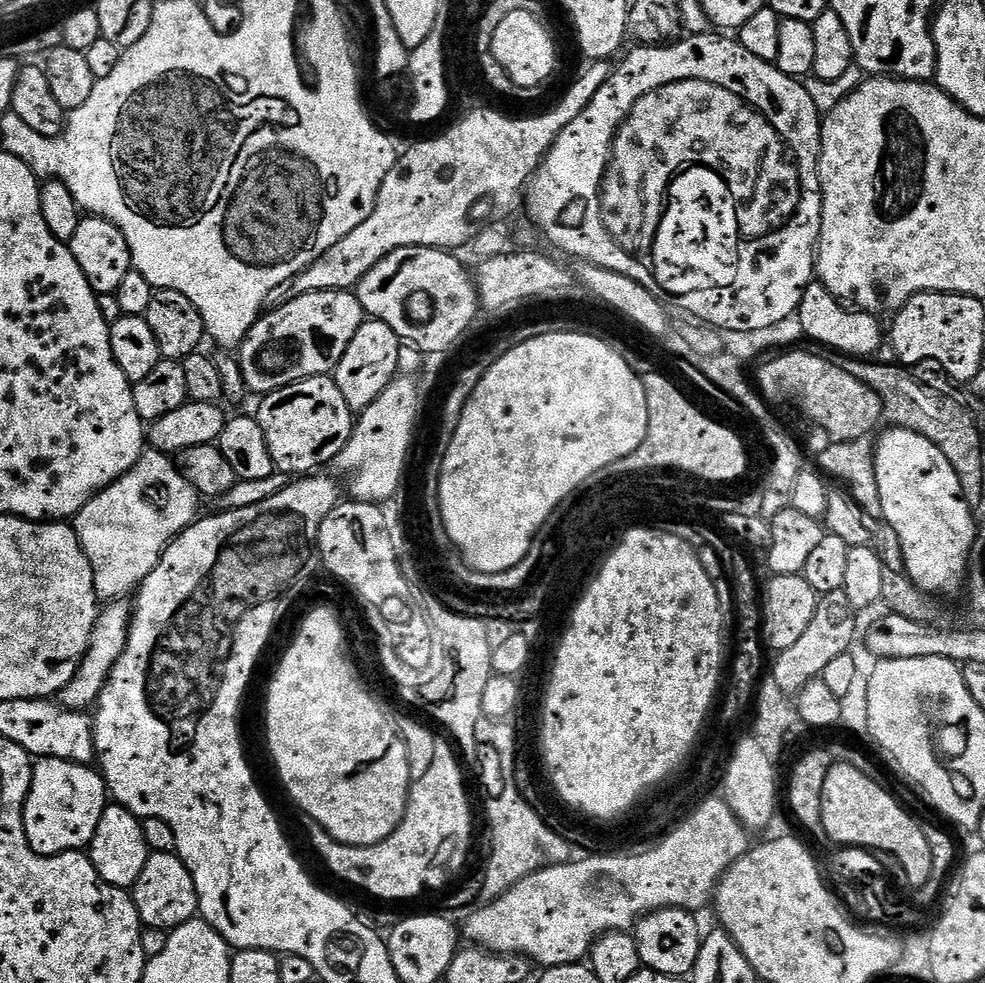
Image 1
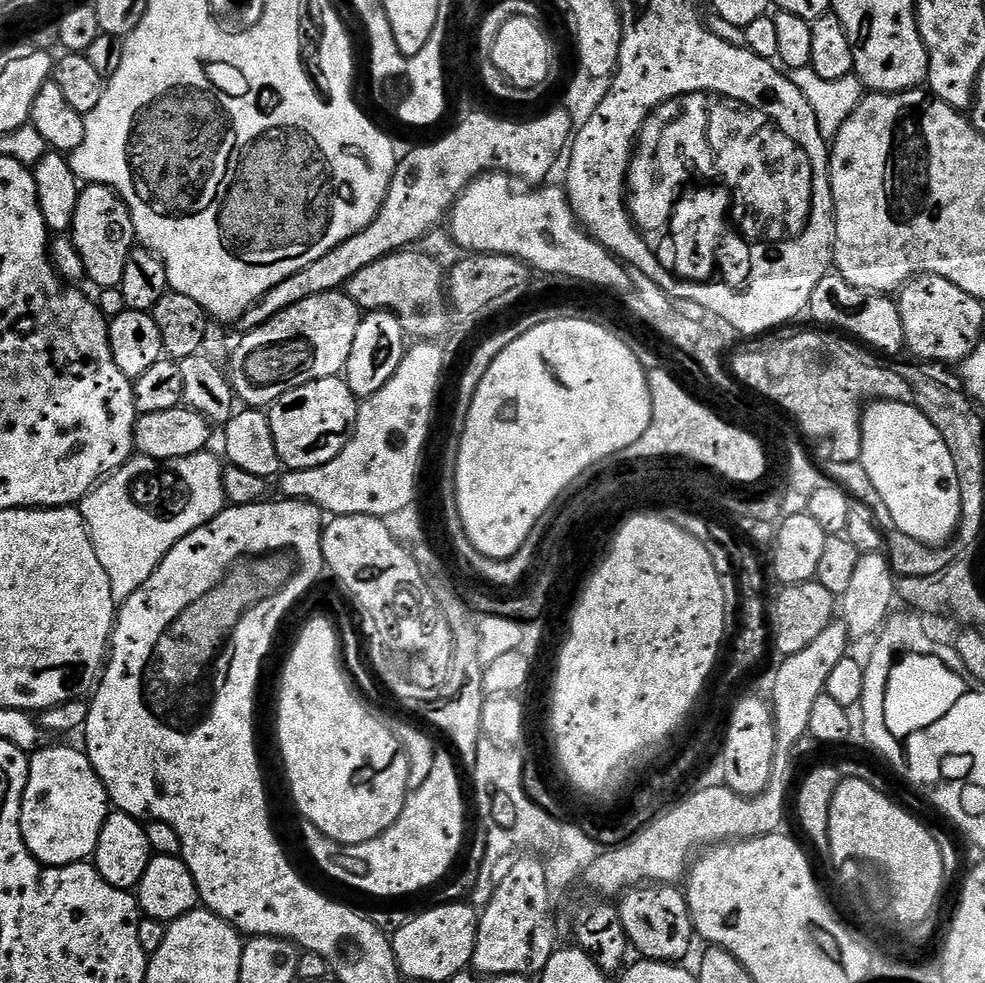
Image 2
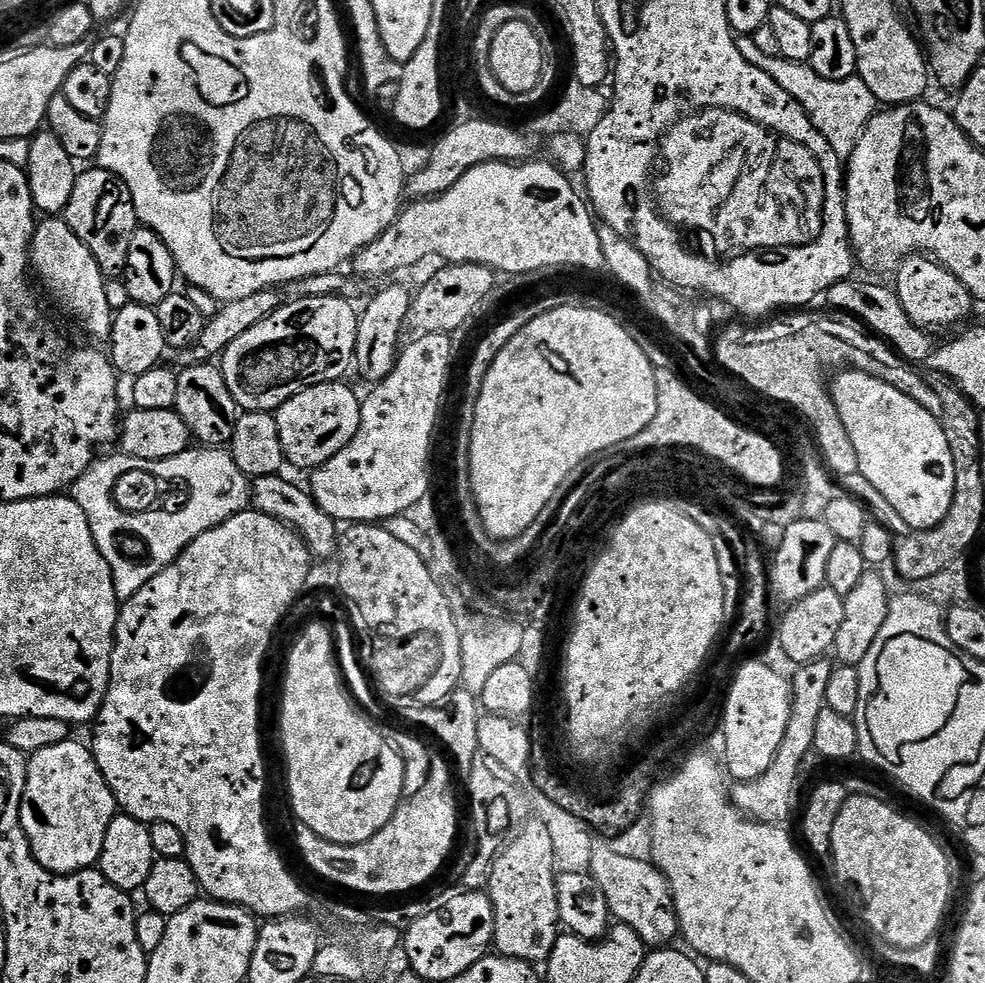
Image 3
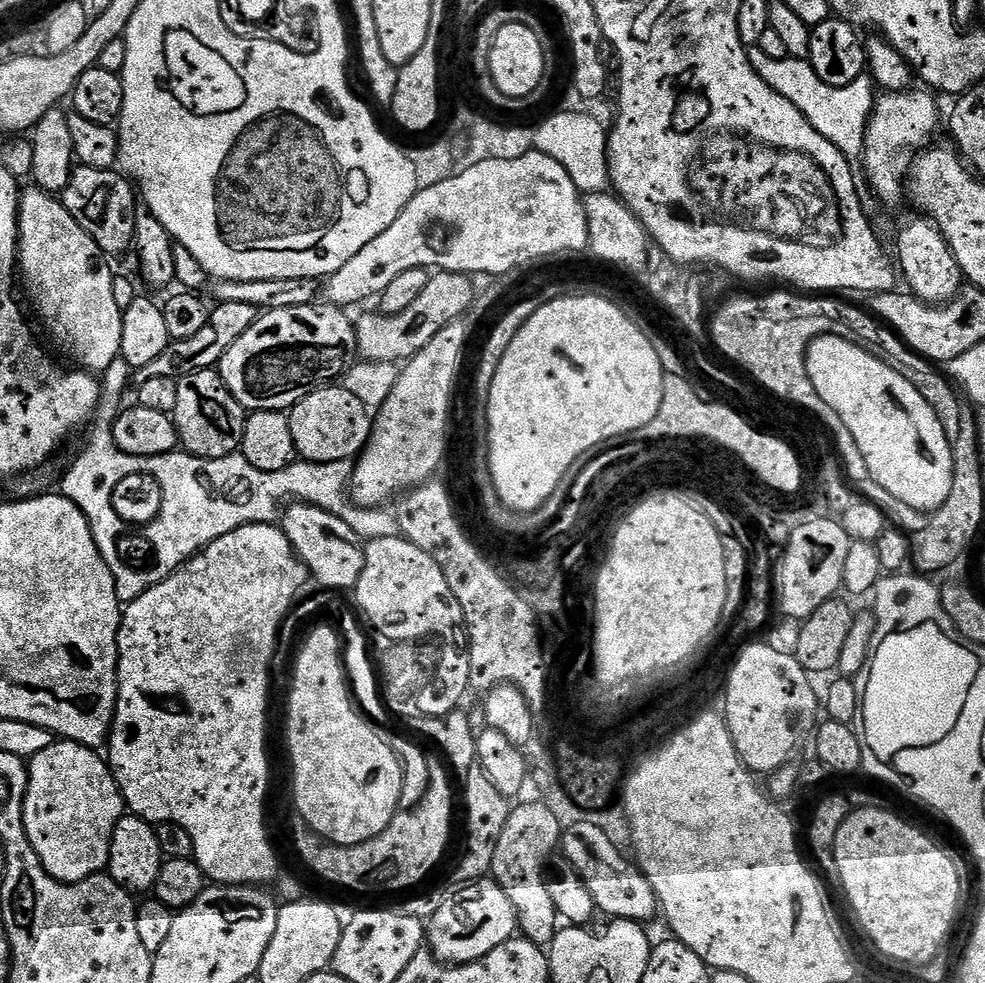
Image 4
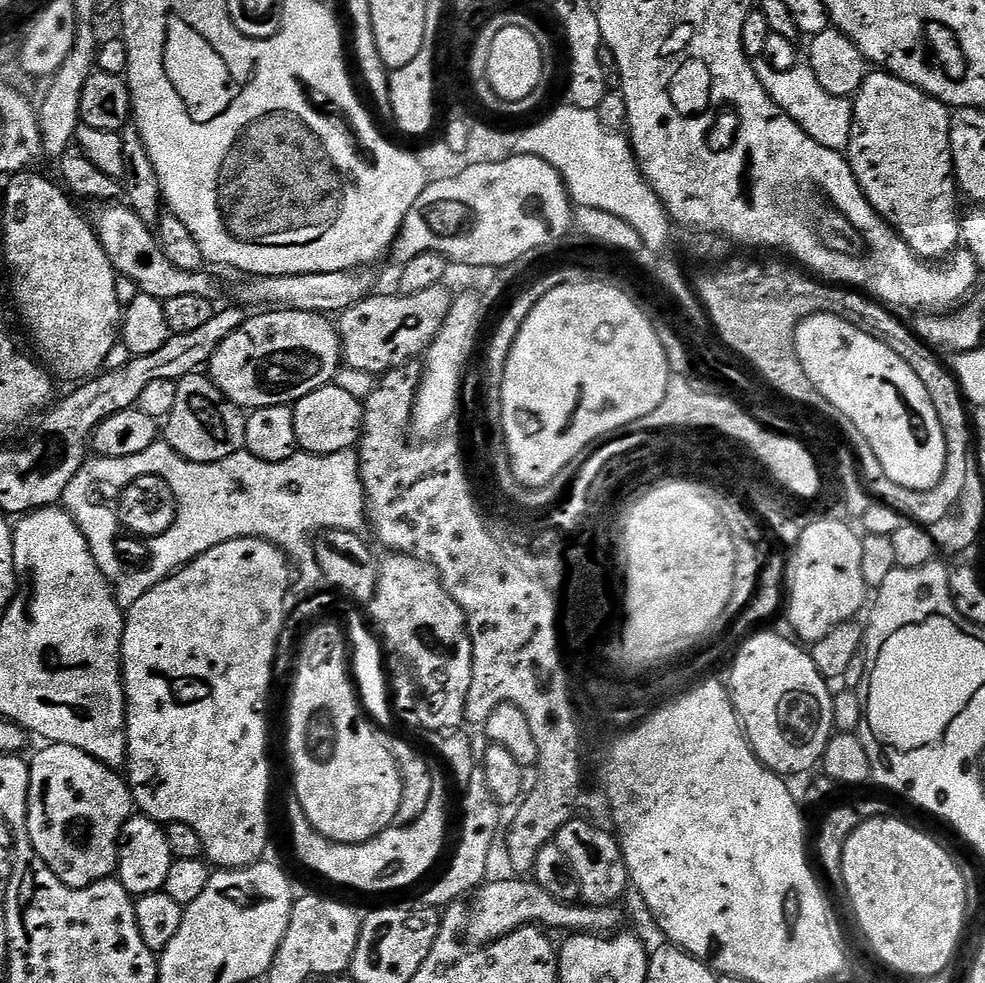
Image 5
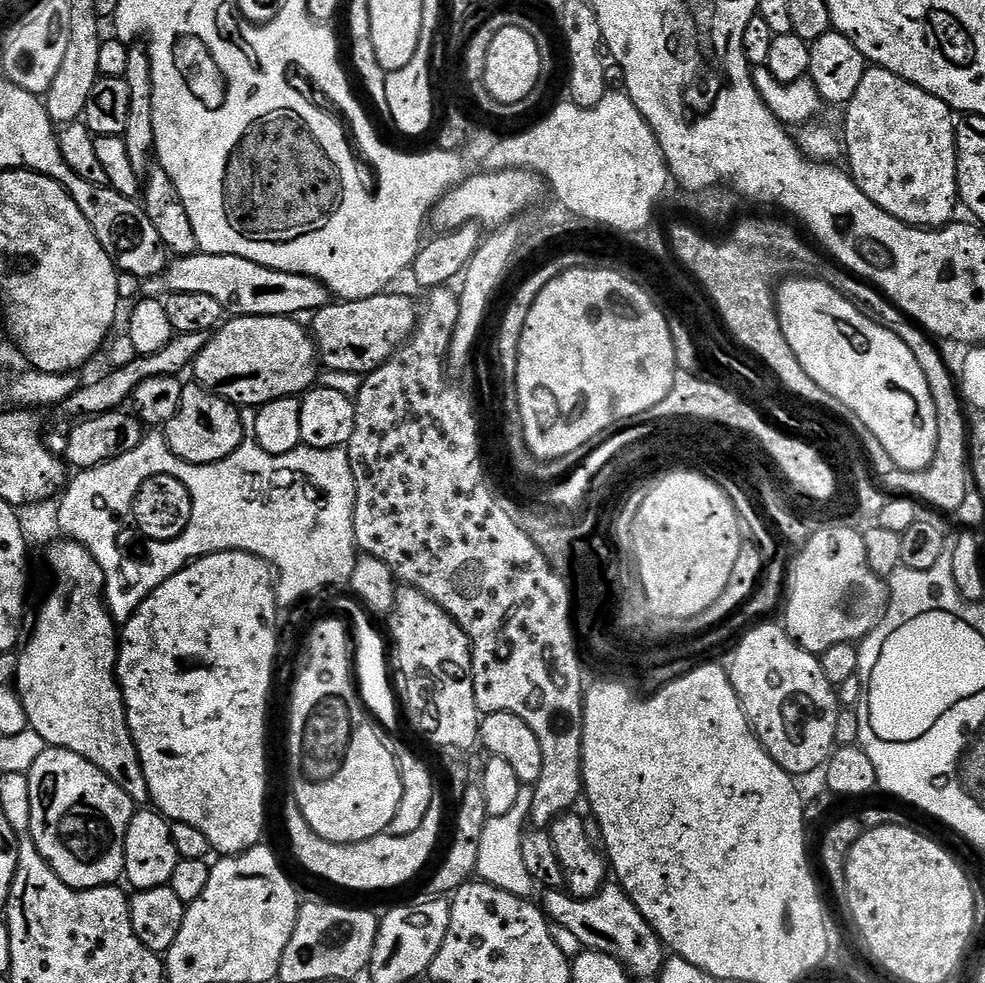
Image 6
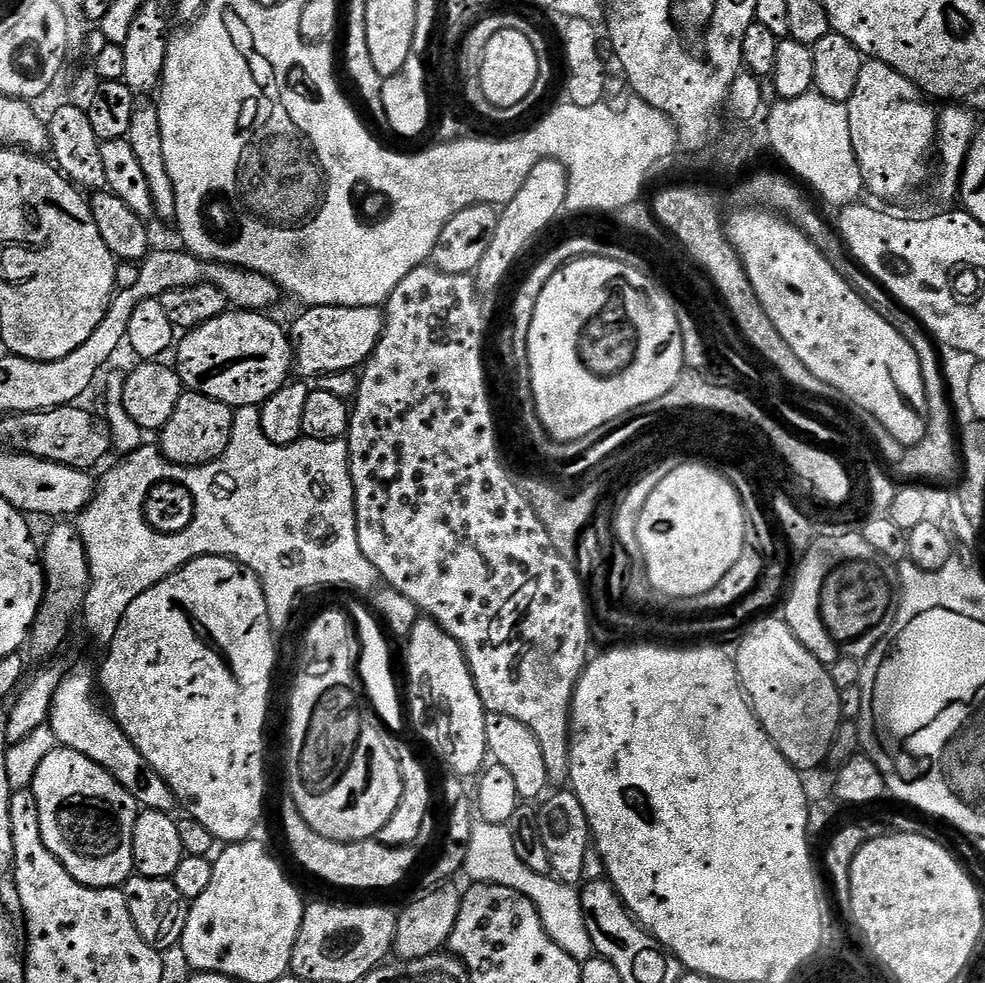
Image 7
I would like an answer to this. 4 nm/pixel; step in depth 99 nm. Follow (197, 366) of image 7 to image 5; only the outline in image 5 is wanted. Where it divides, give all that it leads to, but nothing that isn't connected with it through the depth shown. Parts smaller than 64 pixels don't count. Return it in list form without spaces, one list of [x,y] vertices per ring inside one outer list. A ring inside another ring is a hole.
[[[264,310],[261,316],[249,315],[244,325],[212,355],[206,365],[207,375],[242,410],[255,410],[266,406],[295,405],[314,390],[324,388],[337,379],[336,371],[342,368],[340,333],[327,315],[319,312],[294,312],[291,310]]]

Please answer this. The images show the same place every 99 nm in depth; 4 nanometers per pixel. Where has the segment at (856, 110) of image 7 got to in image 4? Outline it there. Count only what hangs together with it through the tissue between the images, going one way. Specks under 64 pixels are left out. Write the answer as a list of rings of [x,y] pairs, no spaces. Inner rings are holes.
[[[923,90],[924,92],[916,91],[884,92],[877,95],[875,97],[872,116],[868,120],[862,167],[864,166],[864,172],[868,175],[869,186],[880,195],[880,200],[884,204],[896,204],[900,199],[902,201],[905,199],[906,177],[909,168],[912,167],[912,161],[917,153],[927,149],[933,143],[932,135],[935,134],[936,127],[942,124],[942,116],[940,120],[940,108],[936,105],[935,100],[937,97],[928,90]],[[927,218],[908,220],[900,228],[896,236],[898,256],[898,272],[906,283],[907,291],[917,300],[925,300],[928,304],[946,304],[953,300],[961,288],[965,287],[964,272],[958,266],[942,230]]]

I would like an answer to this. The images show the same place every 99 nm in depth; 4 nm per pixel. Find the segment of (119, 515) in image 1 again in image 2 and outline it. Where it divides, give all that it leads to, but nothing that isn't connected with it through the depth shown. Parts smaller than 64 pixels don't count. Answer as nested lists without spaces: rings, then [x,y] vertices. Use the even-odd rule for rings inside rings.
[[[205,450],[198,454],[190,454],[186,458],[174,458],[170,460],[170,500],[164,502],[164,506],[160,508],[160,512],[156,512],[152,516],[146,516],[144,512],[140,512],[140,502],[136,502],[132,496],[128,496],[128,488],[126,488],[128,482],[130,482],[130,478],[134,474],[142,472],[142,470],[148,470],[148,472],[158,470],[158,474],[160,474],[162,460],[155,460],[143,454],[133,455],[132,459],[127,460],[112,475],[104,477],[84,497],[79,505],[79,510],[84,516],[88,533],[94,542],[94,550],[98,554],[98,562],[102,562],[106,574],[110,574],[110,590],[117,602],[128,600],[130,594],[134,594],[134,590],[142,587],[150,578],[150,574],[154,574],[154,570],[162,562],[165,554],[179,540],[186,538],[186,534],[190,534],[194,530],[206,526],[206,522],[210,522],[219,512],[224,511],[226,507],[226,497],[224,495],[225,465],[222,463],[221,457],[217,456],[212,453],[212,450]]]

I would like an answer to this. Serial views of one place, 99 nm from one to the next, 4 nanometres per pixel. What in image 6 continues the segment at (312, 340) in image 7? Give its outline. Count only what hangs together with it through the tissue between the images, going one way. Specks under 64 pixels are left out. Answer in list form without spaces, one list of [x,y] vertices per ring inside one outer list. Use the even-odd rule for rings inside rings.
[[[385,290],[378,296],[362,298],[361,300],[346,300],[330,302],[325,308],[319,308],[311,313],[310,335],[316,341],[316,354],[321,365],[324,364],[332,372],[360,372],[367,374],[378,366],[386,363],[416,328],[418,304],[408,296],[399,296],[393,290]]]

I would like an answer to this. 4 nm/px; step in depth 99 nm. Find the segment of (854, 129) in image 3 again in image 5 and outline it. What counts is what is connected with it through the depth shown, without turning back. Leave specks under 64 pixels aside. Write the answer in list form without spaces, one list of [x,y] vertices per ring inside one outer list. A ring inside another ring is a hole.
[[[763,58],[753,61],[758,80],[762,82],[764,92],[774,98],[775,104],[792,120],[798,122],[804,130],[822,146],[836,151],[845,151],[852,139],[853,101],[849,97],[834,96],[823,90],[811,67],[797,64],[789,71],[774,70]]]

